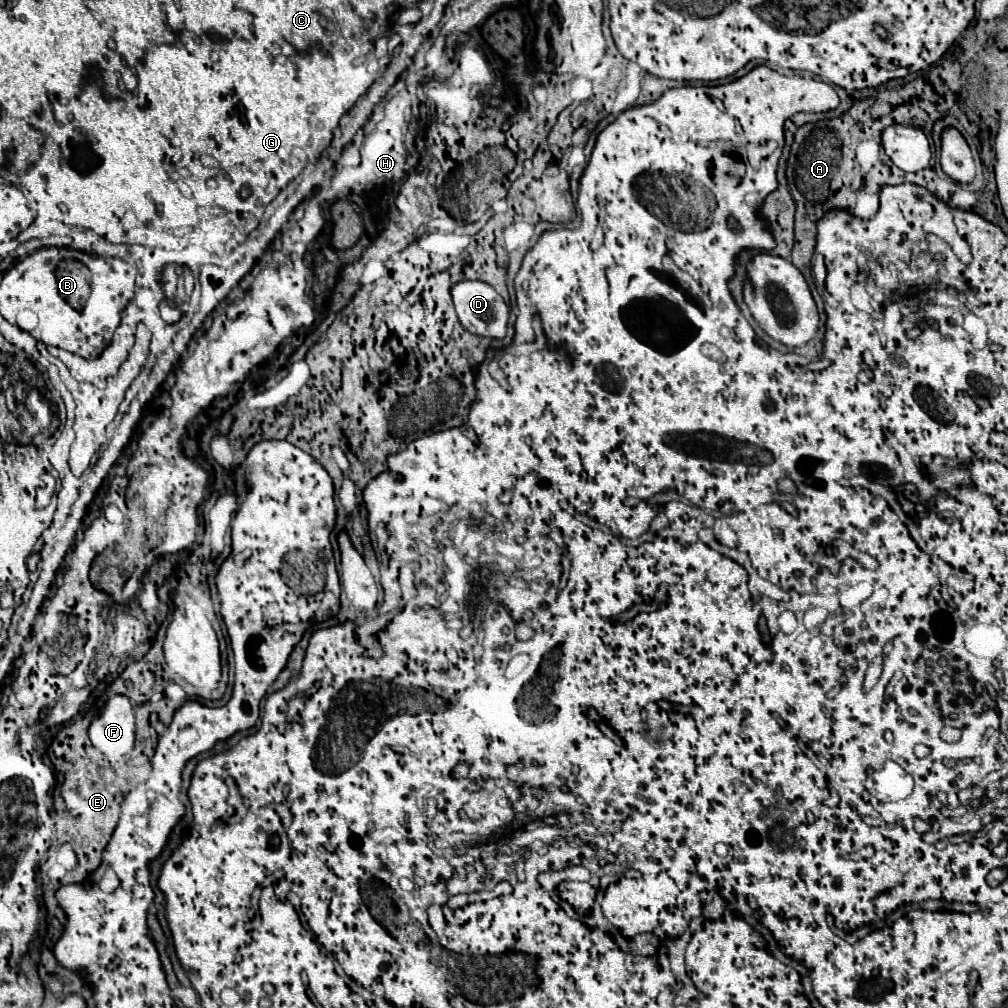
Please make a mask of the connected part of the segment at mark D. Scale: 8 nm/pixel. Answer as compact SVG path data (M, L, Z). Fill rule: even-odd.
M462 280L450 288L452 302L462 326L478 336L504 338L508 306L486 282Z

